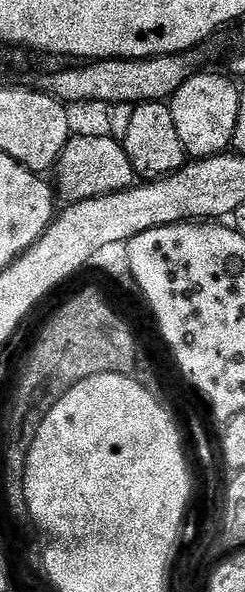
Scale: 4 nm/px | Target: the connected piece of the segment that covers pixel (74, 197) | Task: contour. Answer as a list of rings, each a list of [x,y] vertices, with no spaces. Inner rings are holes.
[[[72,135],[56,162],[56,172],[56,193],[60,199],[62,197],[69,204],[92,200],[108,193],[122,192],[132,187],[137,178],[130,159],[127,158],[124,145],[116,137],[109,135],[105,137]]]

